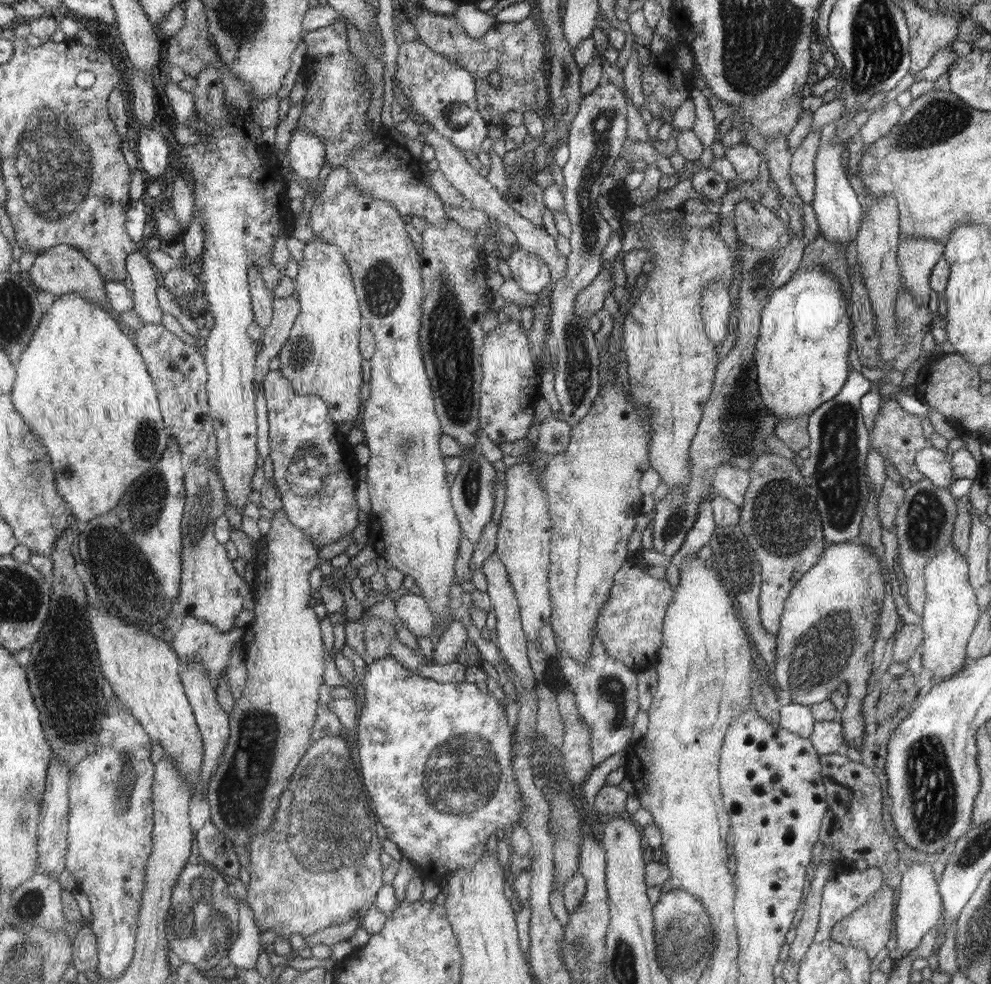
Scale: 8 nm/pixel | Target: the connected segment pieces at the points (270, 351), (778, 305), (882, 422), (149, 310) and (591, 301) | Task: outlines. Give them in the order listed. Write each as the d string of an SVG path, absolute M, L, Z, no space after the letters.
M292 295L286 298L275 298L272 321L261 335L262 350L260 350L258 372L256 373L258 385L264 384L270 360L276 358L280 349L287 344L291 329L294 328L301 310L302 306L300 306L299 300Z
M820 265L799 269L786 285L772 293L762 311L762 323L755 359L758 363L760 398L764 399L764 407L770 413L776 415L778 420L804 416L815 412L820 405L840 394L852 370L848 361L851 319L846 310L842 286L834 274L822 269Z
M883 399L879 413L874 420L874 427L869 435L869 442L871 448L884 459L892 462L896 472L906 478L906 480L909 480L910 483L918 482L924 478L915 464L916 454L928 446L924 437L921 418L902 409L896 399Z
M137 251L127 258L127 273L132 282L134 294L133 310L143 324L160 325L163 310L160 309L156 289L158 286L158 269L147 257L145 251Z
M612 264L600 271L600 274L580 294L576 296L575 311L577 316L587 321L594 319L599 310L603 310L606 294L610 288L615 287L612 280Z

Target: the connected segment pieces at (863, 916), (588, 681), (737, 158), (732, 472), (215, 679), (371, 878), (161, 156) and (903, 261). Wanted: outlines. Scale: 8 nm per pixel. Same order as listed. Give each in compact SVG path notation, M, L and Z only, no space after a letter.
M884 881L883 888L876 893L876 897L872 897L872 900L868 901L867 904L862 905L856 909L856 912L850 913L836 924L831 931L831 938L846 946L855 945L866 949L868 957L872 960L880 958L886 953L886 944L894 937L894 916L892 914L894 914L894 908L896 908L896 899L897 891L888 887L886 881Z
M594 630L591 656L588 663L578 663L570 655L558 649L558 655L549 659L548 679L544 682L560 693L566 689L574 691L575 705L580 717L590 726L592 762L598 767L606 756L612 756L624 750L630 744L634 718L640 712L638 708L639 686L636 686L636 672L619 660L612 659L603 646L603 640Z
M746 141L739 142L726 150L724 158L737 172L739 182L746 184L758 180L762 158L760 158L758 151Z
M728 462L716 470L716 476L712 478L712 488L716 495L726 498L742 507L746 494L746 488L750 486L750 475L746 470L730 466Z
M186 616L171 641L173 650L180 656L180 662L185 666L189 663L202 663L208 676L210 676L211 682L215 684L217 689L223 670L227 668L232 646L238 639L243 638L244 634L245 629L240 627L236 630L230 630L230 632L220 632L216 626L204 622L203 619Z
M340 733L316 740L315 744L304 753L287 790L288 794L284 794L284 802L280 802L280 814L276 814L276 826L272 826L272 829L268 829L264 833L258 833L248 849L251 857L251 868L248 868L251 881L248 882L246 900L254 911L257 926L262 933L272 930L278 937L289 939L293 934L300 934L306 939L320 930L328 929L329 926L345 924L358 910L366 908L366 904L370 904L370 902L374 902L376 892L380 888L384 888L384 880L382 880L382 876L384 876L384 838L380 838L380 817L376 814L367 787L364 786L360 761L357 760L357 746L350 740L349 735Z
M153 126L146 127L141 131L136 146L136 155L142 163L142 170L148 172L148 176L158 179L158 176L164 174L164 170L168 168L170 146L166 138Z
M928 238L899 240L899 262L902 265L903 288L911 291L917 302L934 297L929 285L934 265L943 257L945 246Z

